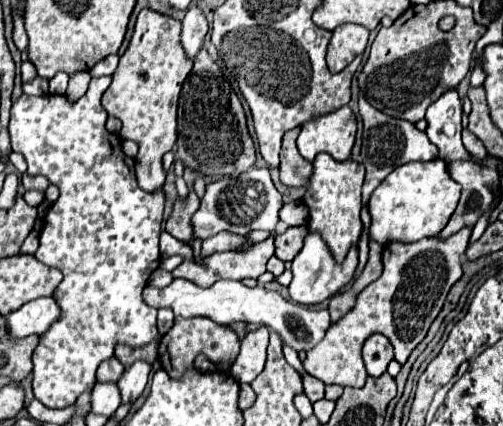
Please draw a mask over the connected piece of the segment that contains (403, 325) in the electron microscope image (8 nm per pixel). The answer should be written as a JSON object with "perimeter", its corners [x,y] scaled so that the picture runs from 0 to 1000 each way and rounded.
{"perimeter":[[[920,533],[917,542],[909,542],[905,552],[889,556],[889,561],[873,561],[873,556],[849,556],[849,561],[833,561],[825,570],[769,570],[761,580],[761,641],[750,660],[742,660],[734,674],[726,674],[714,697],[710,711],[702,721],[698,735],[690,735],[674,758],[658,763],[650,786],[642,791],[642,800],[622,815],[618,824],[610,824],[610,838],[602,847],[602,866],[630,885],[634,894],[642,894],[646,904],[678,904],[678,908],[722,908],[730,873],[720,843],[720,815],[726,796],[742,782],[757,782],[765,786],[777,810],[785,815],[785,843],[793,847],[793,857],[801,857],[809,847],[809,838],[817,833],[817,824],[845,796],[857,758],[865,754],[865,744],[873,739],[885,697],[893,688],[893,678],[917,655],[920,636],[917,636],[917,599],[924,594],[928,575],[932,575],[932,556],[936,556],[936,533]]]}

